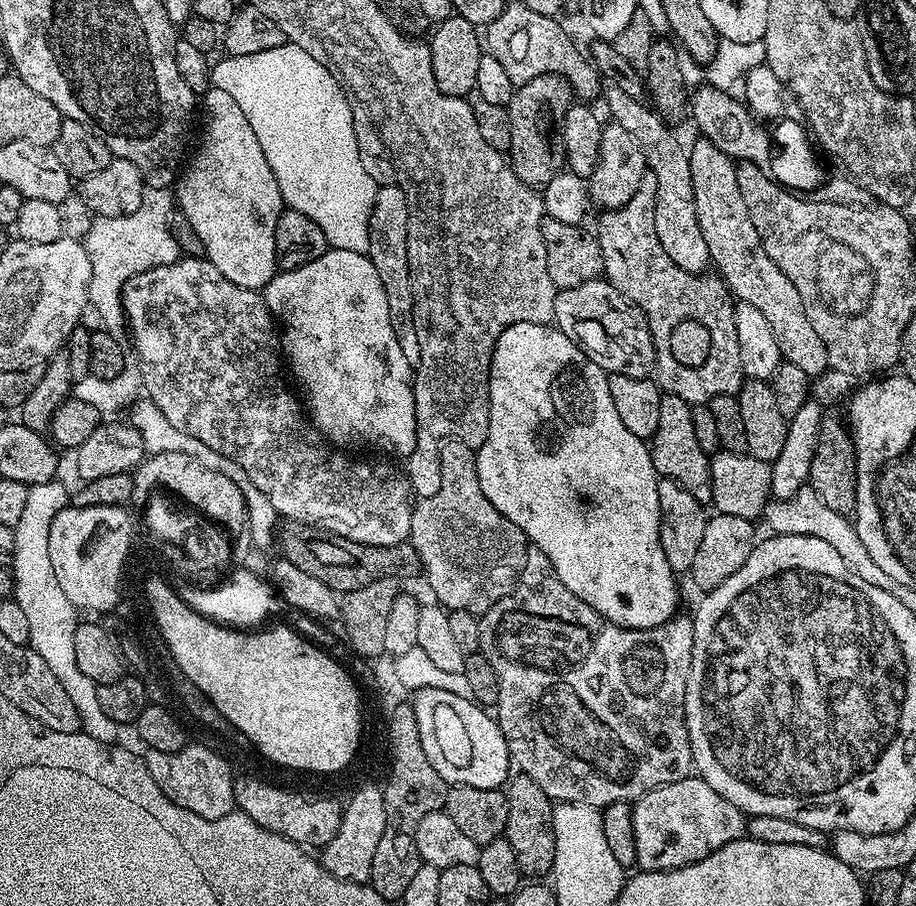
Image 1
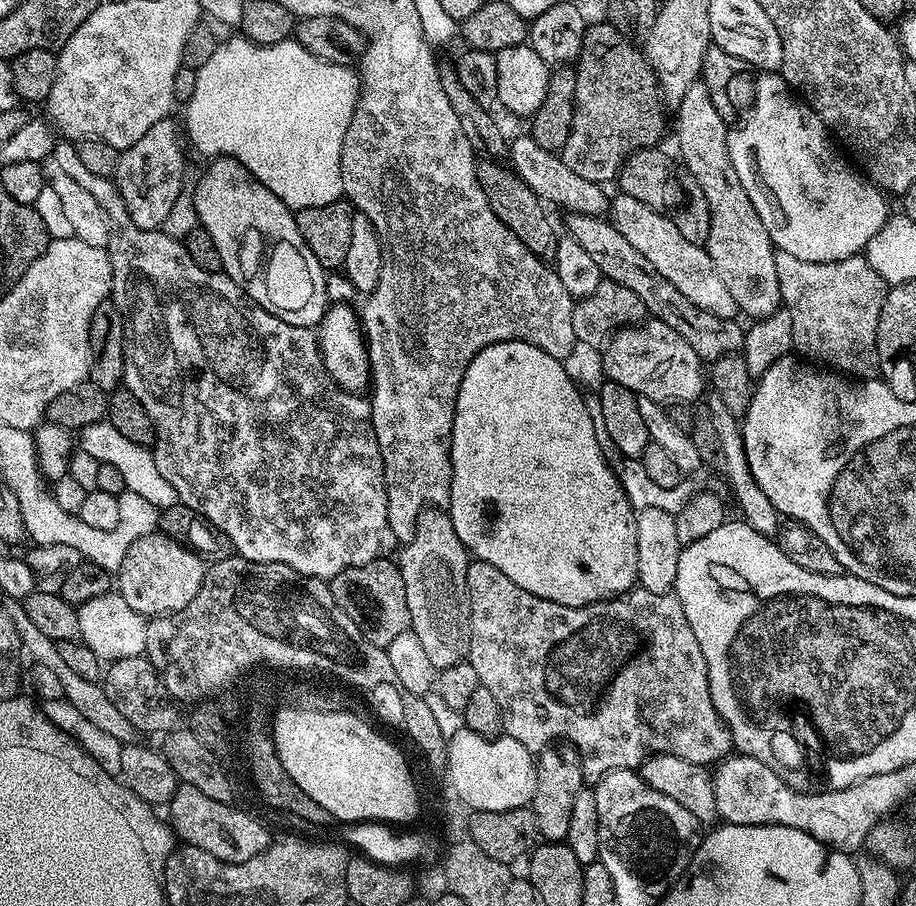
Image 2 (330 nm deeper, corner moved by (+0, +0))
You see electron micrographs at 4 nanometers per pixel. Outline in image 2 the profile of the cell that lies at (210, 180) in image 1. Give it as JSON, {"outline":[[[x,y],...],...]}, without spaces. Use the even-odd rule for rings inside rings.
{"outline":[[[218,156],[200,173],[200,181],[194,190],[194,210],[199,227],[214,238],[218,254],[222,258],[222,271],[242,289],[244,295],[262,310],[290,322],[290,326],[315,329],[330,307],[326,270],[314,258],[314,250],[306,246],[302,234],[298,234],[293,209],[287,208],[260,180],[255,180],[238,161],[229,156]]]}

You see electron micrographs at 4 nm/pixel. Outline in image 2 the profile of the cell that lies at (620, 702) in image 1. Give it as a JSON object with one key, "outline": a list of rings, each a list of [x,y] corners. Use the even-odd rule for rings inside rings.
{"outline":[[[478,559],[469,563],[466,586],[470,602],[470,646],[467,659],[472,662],[479,661],[480,652],[505,652],[508,655],[504,664],[512,669],[509,672],[500,672],[497,676],[485,671],[480,677],[480,687],[499,693],[498,706],[504,711],[504,732],[510,738],[522,742],[522,746],[531,748],[533,753],[539,754],[543,748],[559,740],[573,744],[580,755],[585,777],[592,782],[614,770],[639,769],[648,757],[658,754],[674,754],[678,758],[686,758],[686,762],[691,764],[705,766],[715,765],[733,755],[732,734],[712,701],[706,658],[702,658],[702,646],[698,646],[698,638],[694,638],[694,630],[690,630],[690,622],[686,622],[686,610],[682,610],[682,602],[672,592],[650,594],[650,590],[637,586],[631,592],[615,596],[612,600],[600,600],[597,604],[586,606],[562,606],[558,602],[538,598],[538,594],[530,594],[530,590],[522,590],[522,586],[518,586],[518,582],[510,582],[510,578],[502,574],[502,570],[490,566],[490,562]]]}

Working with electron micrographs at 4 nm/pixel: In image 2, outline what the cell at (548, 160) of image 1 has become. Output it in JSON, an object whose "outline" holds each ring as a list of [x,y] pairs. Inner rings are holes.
{"outline":[[[589,23],[584,30],[580,59],[575,61],[576,89],[574,90],[574,122],[570,138],[558,155],[578,174],[590,182],[604,186],[607,180],[615,181],[620,175],[624,159],[640,148],[650,148],[661,143],[664,136],[664,112],[666,105],[660,94],[660,83],[648,57],[624,33],[603,28],[600,24]]]}

